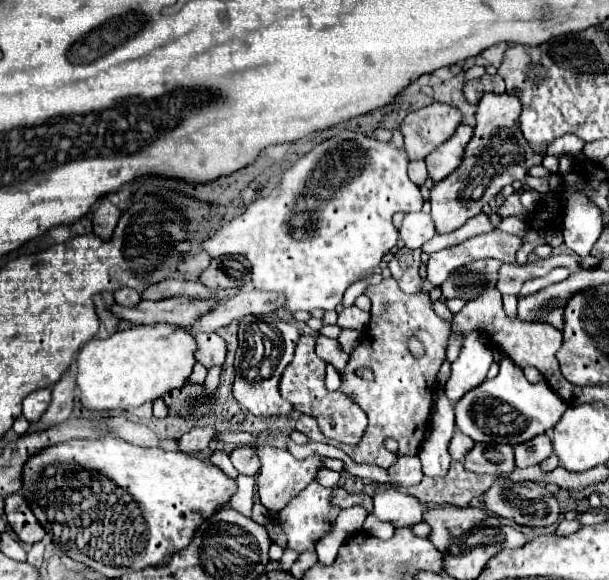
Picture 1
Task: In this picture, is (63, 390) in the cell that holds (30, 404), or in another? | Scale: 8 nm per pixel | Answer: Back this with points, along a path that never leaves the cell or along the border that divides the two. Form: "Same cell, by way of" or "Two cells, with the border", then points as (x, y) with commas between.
Two cells, with the border (30, 423), (39, 420), (39, 418), (41, 418), (41, 416), (45, 413), (45, 410), (49, 407), (49, 404), (51, 403), (52, 387)

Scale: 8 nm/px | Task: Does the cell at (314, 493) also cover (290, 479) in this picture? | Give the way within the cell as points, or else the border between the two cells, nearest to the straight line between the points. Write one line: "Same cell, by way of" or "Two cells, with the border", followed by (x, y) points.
Two cells, with the border (270, 515), (282, 510), (294, 495), (304, 490), (315, 479)

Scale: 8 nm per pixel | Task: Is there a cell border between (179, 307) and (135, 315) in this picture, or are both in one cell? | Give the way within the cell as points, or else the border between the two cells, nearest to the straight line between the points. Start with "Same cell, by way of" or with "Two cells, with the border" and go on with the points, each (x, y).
Same cell, by way of (170, 317)

